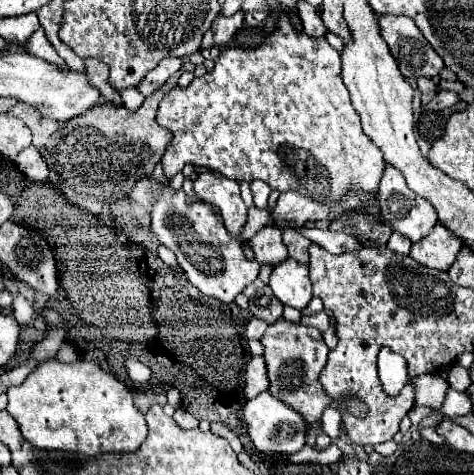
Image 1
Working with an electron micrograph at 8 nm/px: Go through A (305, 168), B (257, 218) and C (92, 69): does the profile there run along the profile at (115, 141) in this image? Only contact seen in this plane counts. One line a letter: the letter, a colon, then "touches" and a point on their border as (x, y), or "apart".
A: touches (162, 127)
B: apart
C: touches (114, 103)

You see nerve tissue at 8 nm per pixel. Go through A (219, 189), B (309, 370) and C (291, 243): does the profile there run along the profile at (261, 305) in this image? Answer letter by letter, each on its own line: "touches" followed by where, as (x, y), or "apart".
A: apart
B: touches (274, 321)
C: apart

